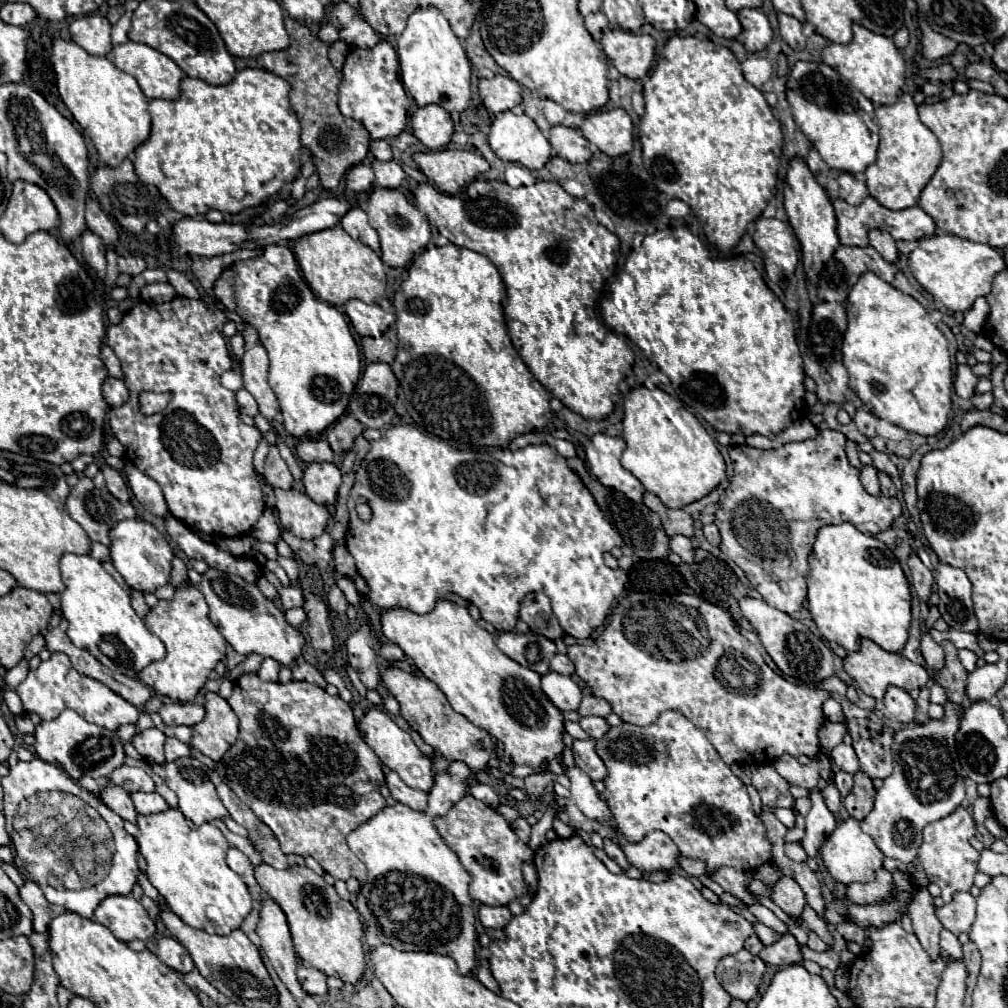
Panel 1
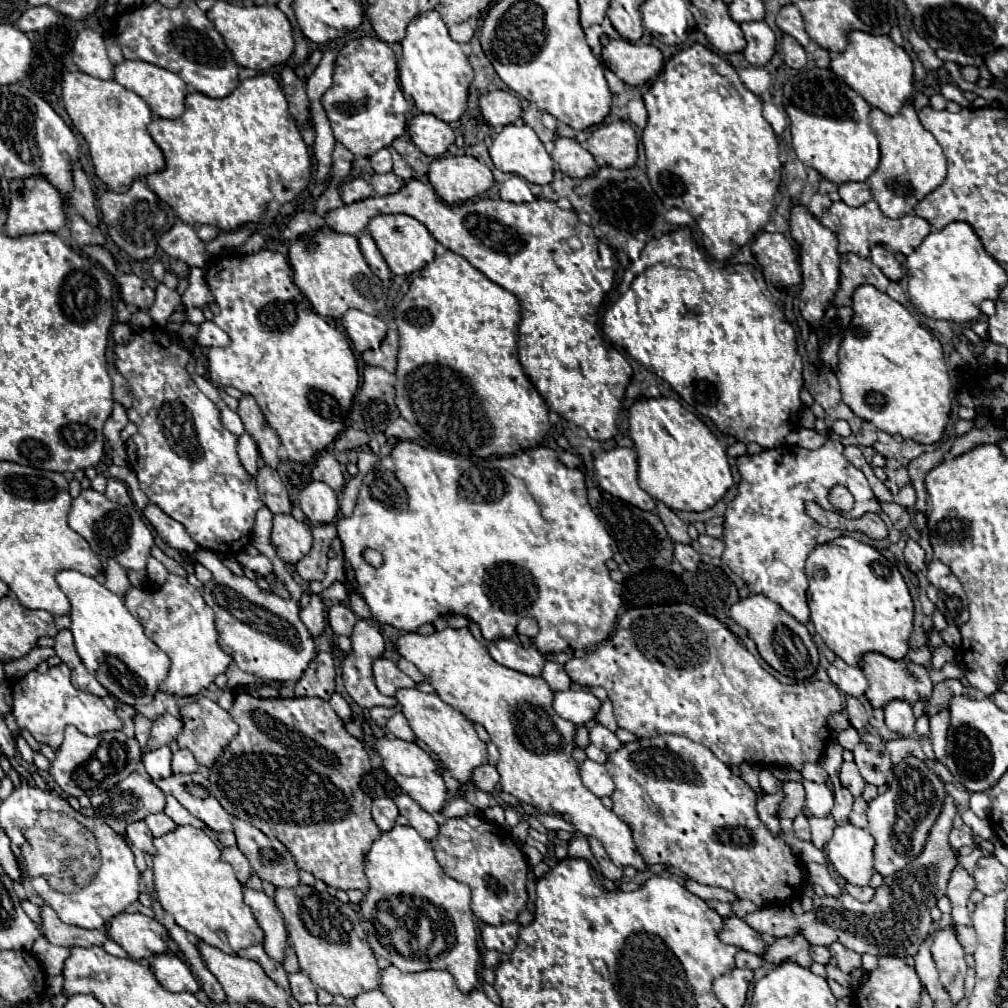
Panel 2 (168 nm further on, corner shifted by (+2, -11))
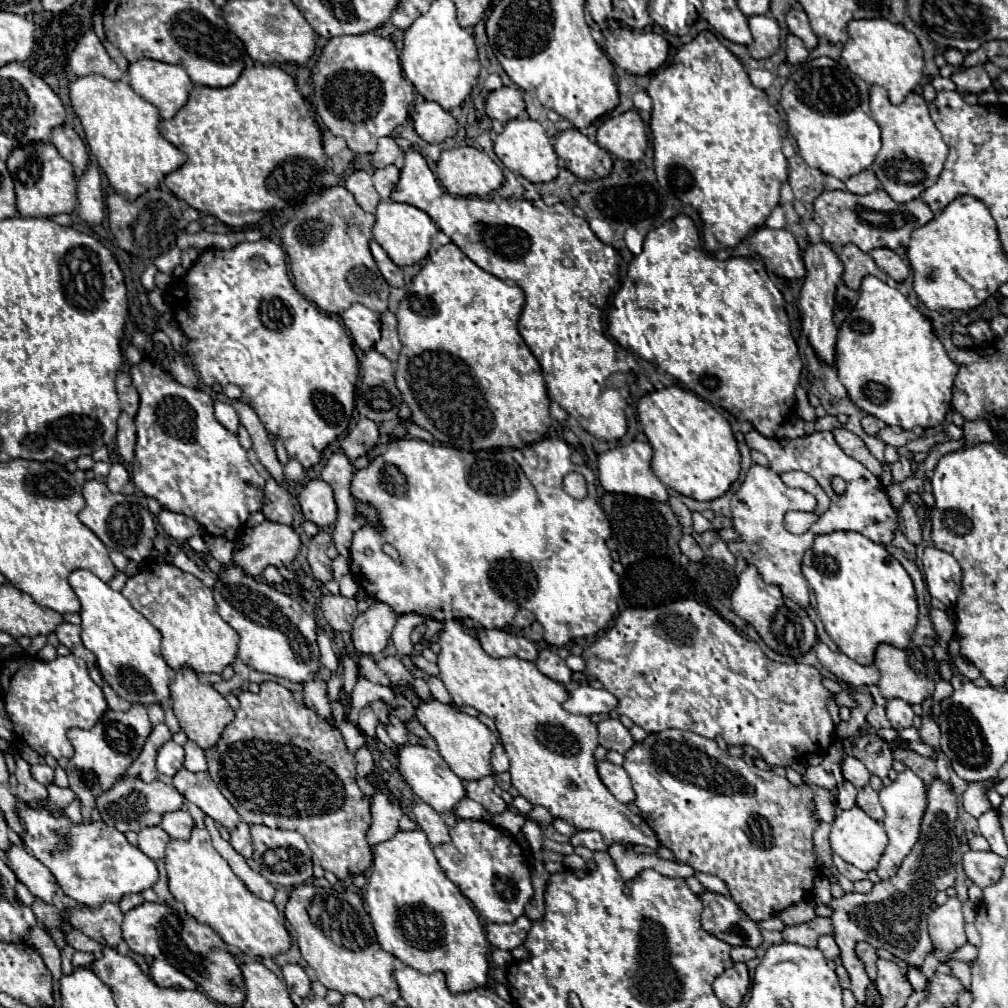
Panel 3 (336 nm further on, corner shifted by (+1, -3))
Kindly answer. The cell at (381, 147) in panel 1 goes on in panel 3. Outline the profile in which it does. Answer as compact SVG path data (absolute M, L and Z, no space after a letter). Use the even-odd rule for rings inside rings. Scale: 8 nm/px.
M386 136L386 138L378 140L378 148L376 148L376 152L370 156L370 160L372 160L372 166L374 166L374 168L384 168L384 166L394 164L400 154L402 154L402 152L400 152L398 144L394 142L394 138Z

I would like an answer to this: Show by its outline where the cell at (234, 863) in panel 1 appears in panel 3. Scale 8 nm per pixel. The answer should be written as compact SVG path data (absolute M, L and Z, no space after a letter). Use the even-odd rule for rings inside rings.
M238 824L232 832L230 832L230 846L242 854L244 858L250 858L252 856L252 842L250 842L250 830L248 830L248 824Z

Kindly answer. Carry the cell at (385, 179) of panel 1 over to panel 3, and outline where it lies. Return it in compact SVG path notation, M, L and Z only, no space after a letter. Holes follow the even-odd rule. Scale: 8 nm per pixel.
M386 166L386 168L374 170L374 174L372 174L374 188L378 190L378 194L380 194L382 200L388 200L390 192L398 184L398 178L400 178L400 170L396 166Z

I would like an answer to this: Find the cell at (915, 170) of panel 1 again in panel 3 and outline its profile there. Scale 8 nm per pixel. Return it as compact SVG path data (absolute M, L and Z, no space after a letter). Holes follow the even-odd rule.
M872 86L870 110L882 130L882 148L872 164L876 178L894 202L908 202L918 198L938 180L948 156L948 146L944 144L942 134L928 114L928 104L920 94L910 92L900 106L894 106L890 104L884 88Z

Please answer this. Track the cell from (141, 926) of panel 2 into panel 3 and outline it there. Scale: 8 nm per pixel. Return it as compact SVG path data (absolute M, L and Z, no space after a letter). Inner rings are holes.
M144 902L138 908L132 908L124 914L122 938L132 952L170 960L170 964L174 964L176 968L182 968L182 972L186 972L186 976L190 976L198 986L202 986L202 990L214 1002L242 1006L244 992L242 992L240 968L236 964L236 958L226 950L222 938L210 926L200 924L194 918L190 918L190 922L188 920L184 922L182 914L172 912L168 906L156 902Z

